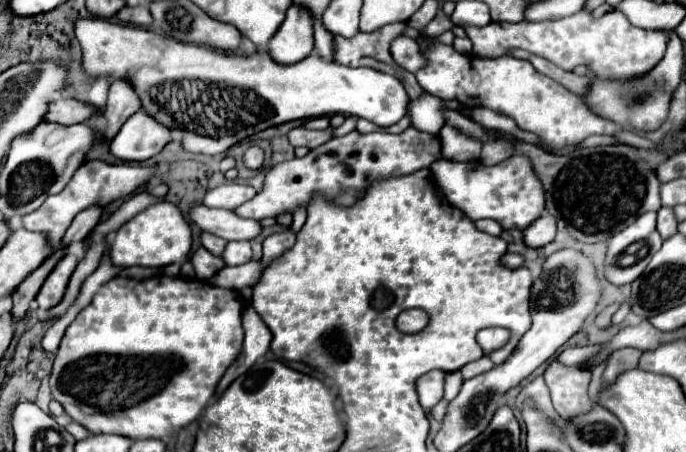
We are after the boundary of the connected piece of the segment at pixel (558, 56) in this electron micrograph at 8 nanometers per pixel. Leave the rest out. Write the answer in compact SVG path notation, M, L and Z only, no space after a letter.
M611 10L601 18L591 18L591 12L577 12L569 18L561 18L555 22L491 22L485 28L465 28L467 36L473 42L473 54L481 58L499 56L497 50L505 52L509 48L523 48L535 56L541 56L563 70L573 70L575 66L587 66L591 74L601 80L627 80L633 76L643 76L651 68L661 62L665 56L667 34L651 32L629 24L623 12Z

